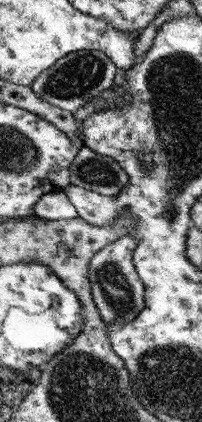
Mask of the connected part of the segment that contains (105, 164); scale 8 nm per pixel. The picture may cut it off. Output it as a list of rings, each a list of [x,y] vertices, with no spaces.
[[[80,145],[69,167],[70,184],[102,195],[117,196],[128,185],[128,174],[112,157]]]

